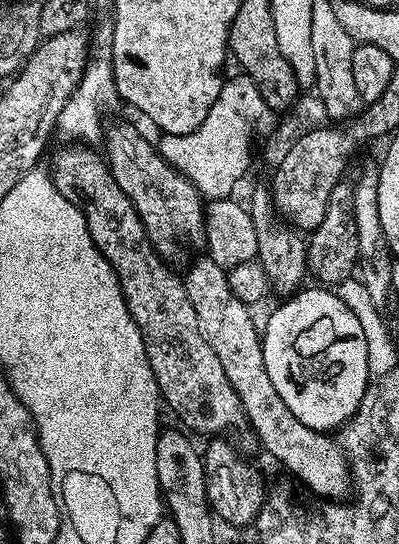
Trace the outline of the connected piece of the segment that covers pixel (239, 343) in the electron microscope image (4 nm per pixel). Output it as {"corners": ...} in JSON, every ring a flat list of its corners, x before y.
{"corners":[[206,256,196,257,186,270,183,287,189,296,189,304,193,304,193,312,197,312,197,328,201,328,205,344,217,352,217,360,221,360,221,368,225,368,225,376,229,376,229,384,233,384,233,392,237,392,243,405,246,425,251,425,260,444,313,493,320,494,320,499,346,499,346,494,350,495,353,490,348,455,330,433,311,430,301,424,301,420,285,408,285,400,277,396,277,388,273,388,269,372,265,372,260,327,255,327,249,306,233,294,228,271]]}

